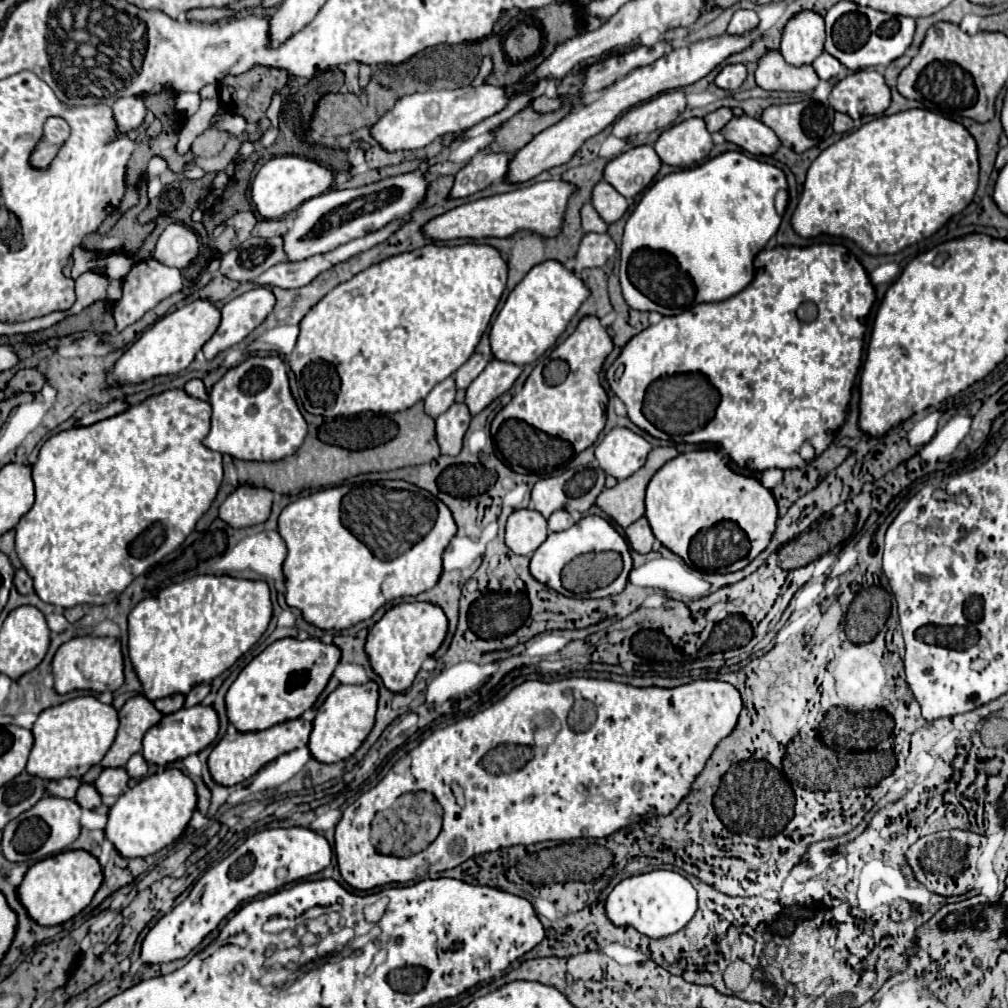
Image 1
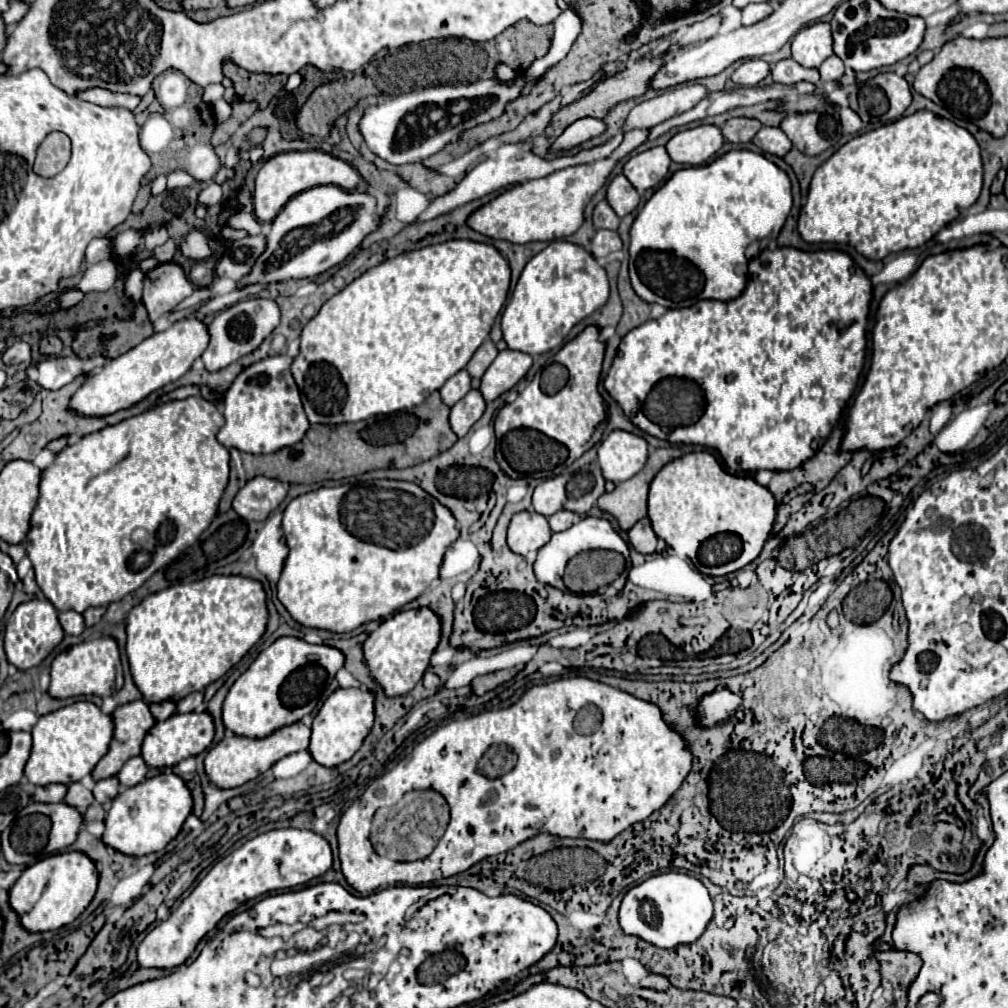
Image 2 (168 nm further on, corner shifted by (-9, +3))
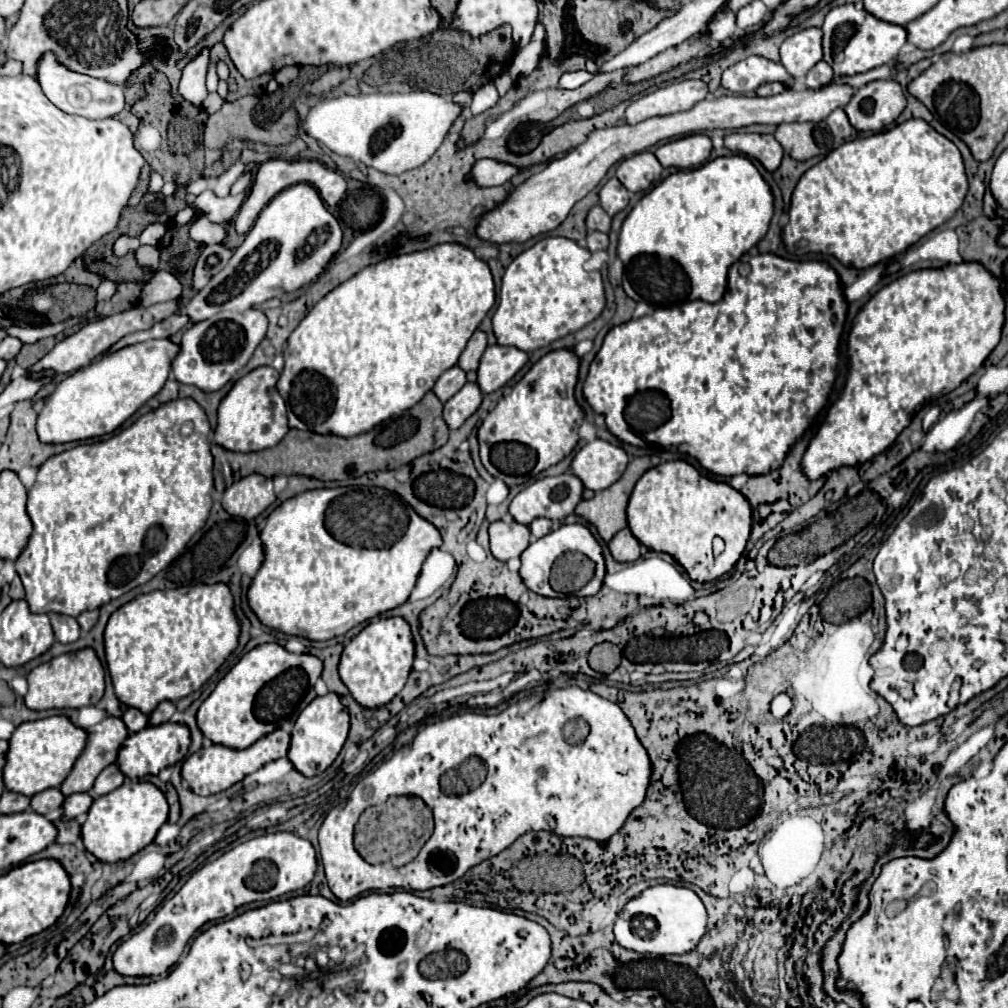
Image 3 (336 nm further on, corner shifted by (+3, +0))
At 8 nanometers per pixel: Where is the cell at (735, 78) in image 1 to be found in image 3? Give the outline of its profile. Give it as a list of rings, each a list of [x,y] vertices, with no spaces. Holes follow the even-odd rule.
[[[756,55],[734,63],[722,73],[722,87],[732,93],[750,93],[756,91],[762,83],[770,81],[782,81],[788,87],[792,87],[794,83],[794,79],[786,73],[786,69],[780,63]]]

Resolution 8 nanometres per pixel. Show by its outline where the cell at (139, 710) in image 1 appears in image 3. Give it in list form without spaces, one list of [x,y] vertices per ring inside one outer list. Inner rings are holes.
[[[108,715],[100,723],[92,725],[88,729],[88,743],[82,755],[78,757],[72,773],[62,783],[60,791],[64,795],[90,791],[100,771],[116,761],[118,751],[126,737],[128,729],[120,717]]]

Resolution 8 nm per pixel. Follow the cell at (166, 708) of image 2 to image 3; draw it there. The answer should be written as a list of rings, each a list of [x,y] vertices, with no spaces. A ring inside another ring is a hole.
[[[128,707],[126,713],[122,715],[122,719],[124,719],[124,723],[126,723],[130,733],[138,733],[148,725],[148,715],[138,711],[138,709],[134,709],[134,707]]]

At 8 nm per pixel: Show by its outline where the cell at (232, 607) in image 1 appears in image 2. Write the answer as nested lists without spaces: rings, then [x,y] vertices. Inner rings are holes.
[[[210,576],[192,584],[178,584],[150,594],[136,604],[126,620],[126,654],[136,688],[146,702],[162,702],[204,690],[222,678],[260,640],[266,630],[268,610],[262,584],[244,576]]]

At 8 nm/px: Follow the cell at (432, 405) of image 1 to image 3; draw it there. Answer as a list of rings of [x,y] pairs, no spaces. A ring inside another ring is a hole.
[[[452,367],[440,375],[440,379],[436,381],[432,391],[436,393],[436,397],[442,403],[446,403],[452,395],[456,395],[464,387],[464,383],[466,383],[466,373],[460,367]]]

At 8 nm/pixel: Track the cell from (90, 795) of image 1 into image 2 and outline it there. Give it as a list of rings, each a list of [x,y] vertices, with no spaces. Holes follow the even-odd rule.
[[[74,782],[68,786],[68,792],[64,796],[64,802],[78,808],[78,812],[84,812],[90,804],[94,804],[94,796],[88,788],[84,788],[80,782]]]

